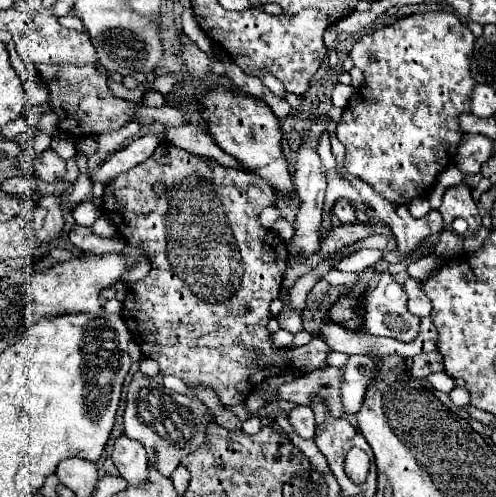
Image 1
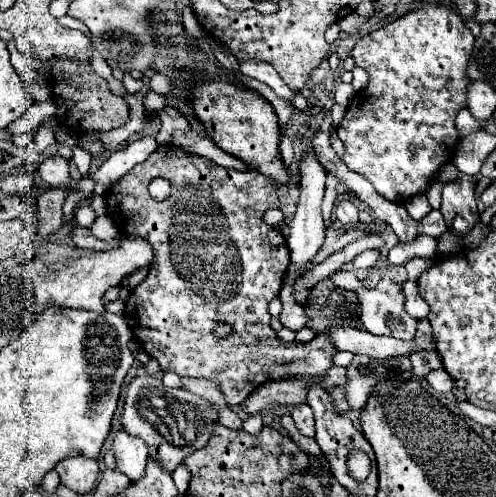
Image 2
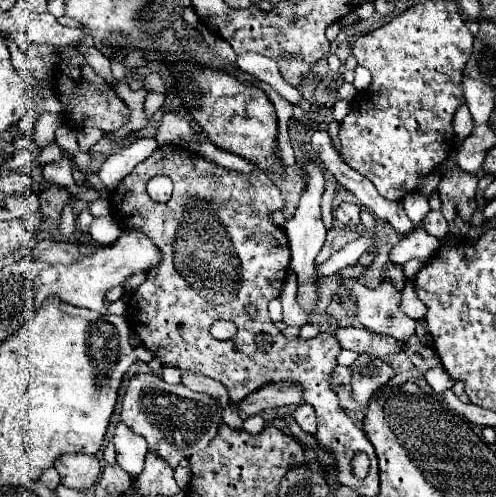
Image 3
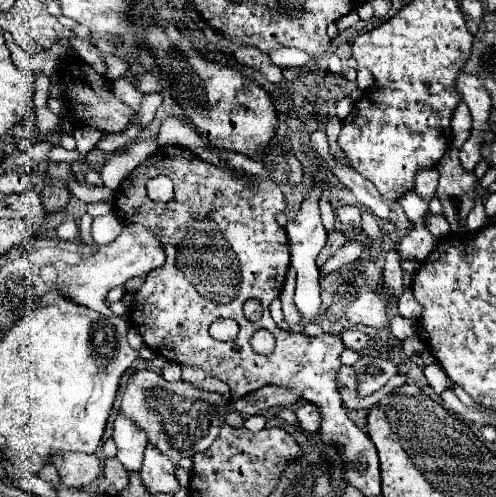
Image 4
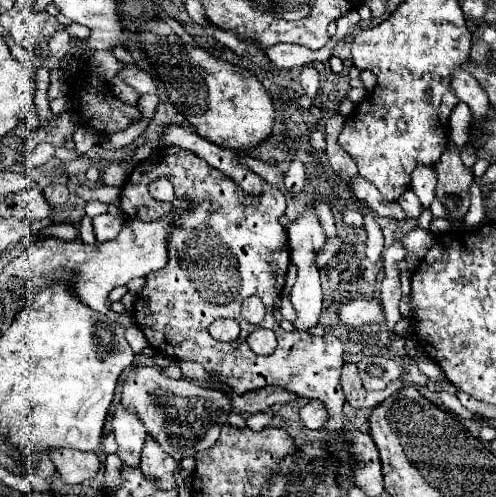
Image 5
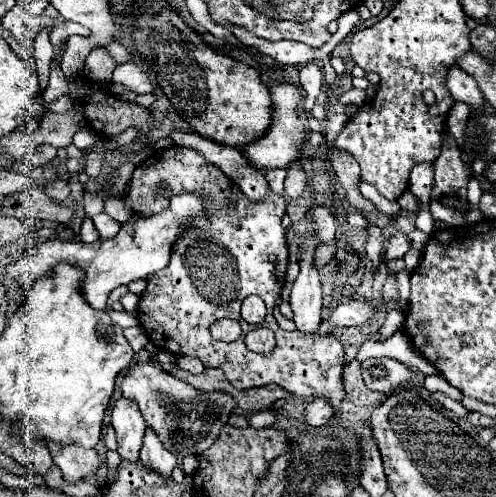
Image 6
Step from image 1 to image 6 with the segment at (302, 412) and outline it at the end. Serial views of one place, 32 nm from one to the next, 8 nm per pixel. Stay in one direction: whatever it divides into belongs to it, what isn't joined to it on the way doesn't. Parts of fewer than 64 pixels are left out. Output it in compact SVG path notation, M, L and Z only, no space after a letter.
M314 398L312 402L308 402L306 410L304 410L304 420L308 426L324 426L330 418L334 416L332 406L324 400L324 398Z

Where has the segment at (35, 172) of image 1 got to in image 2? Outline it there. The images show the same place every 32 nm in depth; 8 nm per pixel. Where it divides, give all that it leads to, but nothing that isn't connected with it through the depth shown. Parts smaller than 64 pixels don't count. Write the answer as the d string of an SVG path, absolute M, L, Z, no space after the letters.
M46 156L44 162L34 166L40 174L40 178L44 182L48 182L50 186L70 186L70 178L68 178L68 160L64 160L62 156Z

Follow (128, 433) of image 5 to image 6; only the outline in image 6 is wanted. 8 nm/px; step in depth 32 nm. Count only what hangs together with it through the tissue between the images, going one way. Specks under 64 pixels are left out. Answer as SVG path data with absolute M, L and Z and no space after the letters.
M120 398L112 408L112 426L116 430L120 458L128 462L138 462L146 424L136 404L126 398Z

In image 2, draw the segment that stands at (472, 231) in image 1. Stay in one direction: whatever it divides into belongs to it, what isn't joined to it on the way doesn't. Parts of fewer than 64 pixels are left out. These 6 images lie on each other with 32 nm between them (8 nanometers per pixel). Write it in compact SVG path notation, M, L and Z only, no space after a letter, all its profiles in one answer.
M462 174L460 180L456 182L444 184L440 212L448 224L448 230L452 228L452 220L456 216L462 216L468 222L470 230L480 224L480 214L478 214L478 206L474 198L474 186L476 186L474 178L466 174Z

